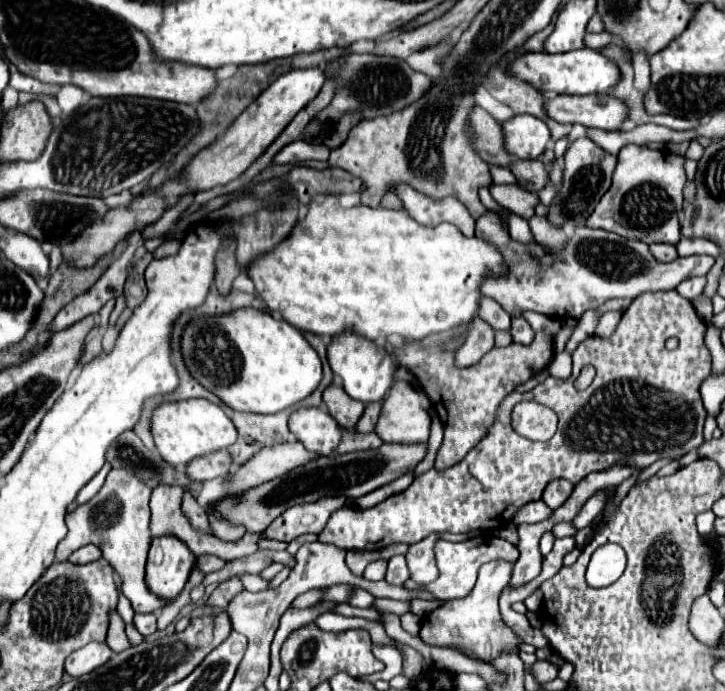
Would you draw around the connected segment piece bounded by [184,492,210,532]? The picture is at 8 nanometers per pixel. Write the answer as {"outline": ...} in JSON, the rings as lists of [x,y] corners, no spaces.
{"outline":[[[186,492],[184,494],[184,514],[190,518],[190,522],[194,524],[196,530],[202,530],[202,532],[210,532],[208,530],[208,514],[202,506],[198,506],[198,502]]]}

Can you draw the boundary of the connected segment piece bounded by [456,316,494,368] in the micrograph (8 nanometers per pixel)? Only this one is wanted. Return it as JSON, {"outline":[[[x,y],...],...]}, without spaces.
{"outline":[[[474,316],[472,330],[468,332],[466,342],[456,352],[456,364],[462,368],[472,366],[492,348],[494,348],[494,328],[480,316]]]}

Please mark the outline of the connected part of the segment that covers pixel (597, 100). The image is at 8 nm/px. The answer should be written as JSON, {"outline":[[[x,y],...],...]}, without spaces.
{"outline":[[[608,94],[550,96],[544,100],[544,110],[548,118],[560,124],[582,124],[602,130],[618,130],[628,116],[626,104]]]}

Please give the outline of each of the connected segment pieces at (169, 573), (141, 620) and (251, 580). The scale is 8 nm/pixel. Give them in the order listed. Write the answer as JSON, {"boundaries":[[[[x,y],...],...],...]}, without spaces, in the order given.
{"boundaries":[[[[176,536],[152,538],[148,564],[146,564],[146,584],[148,588],[172,602],[184,588],[196,556],[184,542]]],[[[135,614],[133,622],[142,636],[150,636],[158,630],[157,617],[154,614]]],[[[244,574],[244,576],[240,576],[240,578],[242,578],[244,588],[250,590],[250,592],[258,592],[258,582],[262,582],[264,588],[268,586],[268,580],[264,580],[260,574]]]]}

